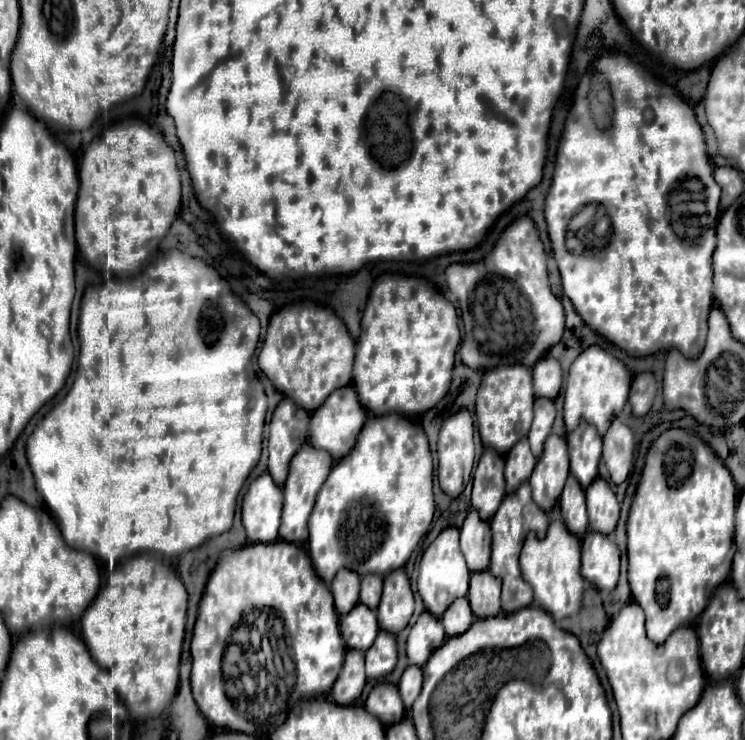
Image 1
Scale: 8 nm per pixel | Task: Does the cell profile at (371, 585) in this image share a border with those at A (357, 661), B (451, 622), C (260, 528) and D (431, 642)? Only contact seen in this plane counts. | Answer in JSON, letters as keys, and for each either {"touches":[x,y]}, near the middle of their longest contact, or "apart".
{"A":"apart","B":"apart","C":"apart","D":"apart"}

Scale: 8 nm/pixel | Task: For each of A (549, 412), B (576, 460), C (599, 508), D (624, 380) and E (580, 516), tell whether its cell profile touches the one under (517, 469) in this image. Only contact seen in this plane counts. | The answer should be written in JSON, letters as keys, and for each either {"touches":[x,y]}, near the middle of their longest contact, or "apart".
{"A":{"touches":[530,448]},"B":"apart","C":"apart","D":"apart","E":"apart"}

